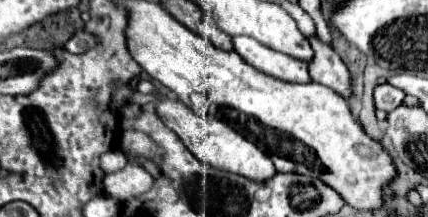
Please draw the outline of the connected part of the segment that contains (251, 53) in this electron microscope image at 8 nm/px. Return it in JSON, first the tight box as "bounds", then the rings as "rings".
{"bounds":[231,35,311,83],"rings":[[[243,35],[231,37],[231,41],[233,41],[233,49],[255,69],[269,73],[283,81],[293,81],[293,83],[309,83],[311,81],[305,61],[297,61],[285,53],[277,53],[277,51],[257,43],[255,39],[249,39]]]}

